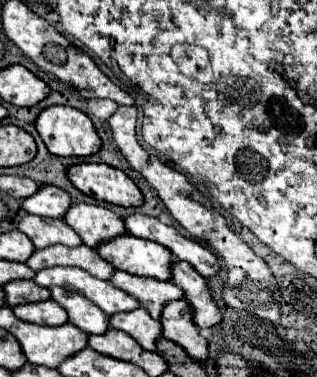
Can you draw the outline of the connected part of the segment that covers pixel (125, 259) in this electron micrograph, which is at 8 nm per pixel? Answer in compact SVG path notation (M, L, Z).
M120 235L108 243L96 247L104 259L116 269L128 271L140 277L154 277L160 281L170 281L170 263L174 263L172 253L154 241L146 241L134 235Z

